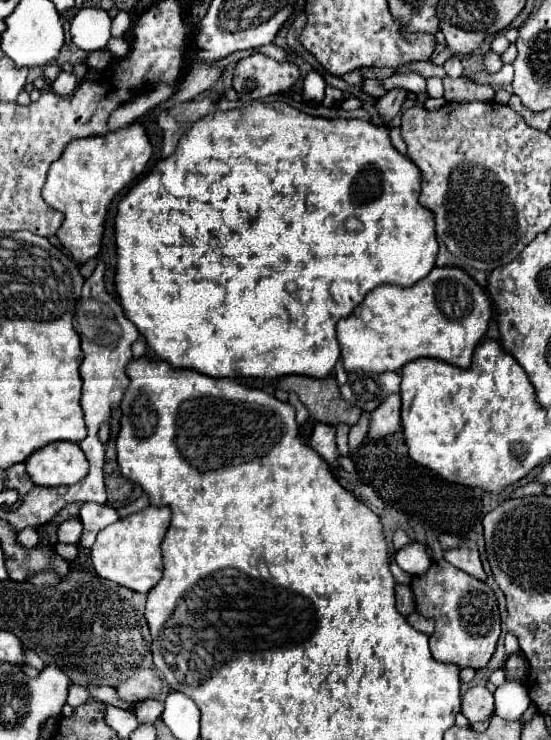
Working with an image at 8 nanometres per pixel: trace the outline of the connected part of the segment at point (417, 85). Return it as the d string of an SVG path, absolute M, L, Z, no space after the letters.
M410 72L410 74L392 74L384 80L380 80L380 84L386 88L386 90L392 90L392 88L406 88L408 92L412 94L420 94L420 92L426 92L426 80L416 74L416 72Z

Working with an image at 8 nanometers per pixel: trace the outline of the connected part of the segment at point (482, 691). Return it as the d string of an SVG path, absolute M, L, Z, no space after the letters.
M472 686L462 696L462 714L470 724L486 720L494 714L494 696L486 686Z

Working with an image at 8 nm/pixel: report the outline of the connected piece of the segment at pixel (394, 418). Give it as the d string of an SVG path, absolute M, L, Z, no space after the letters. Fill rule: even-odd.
M400 394L388 396L370 416L368 438L388 438L402 428Z

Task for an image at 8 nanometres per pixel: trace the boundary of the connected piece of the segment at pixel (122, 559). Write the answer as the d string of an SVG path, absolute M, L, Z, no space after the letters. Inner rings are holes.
M148 506L136 514L120 518L118 522L106 526L96 536L94 546L90 548L92 566L96 574L116 584L128 586L136 592L148 594L150 588L162 578L162 552L160 542L170 524L168 506Z

